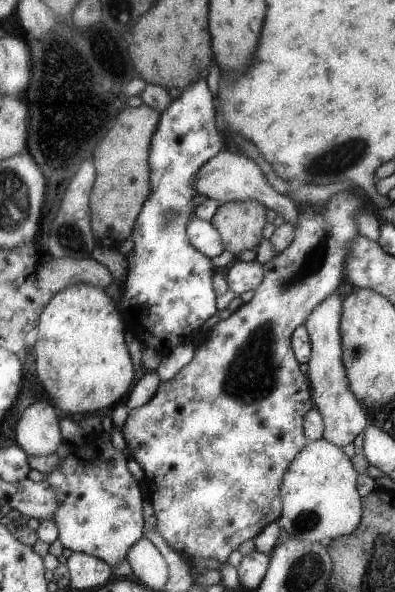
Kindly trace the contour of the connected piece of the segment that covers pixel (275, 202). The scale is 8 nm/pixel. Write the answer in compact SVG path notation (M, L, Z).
M223 150L209 162L206 162L198 174L197 188L200 194L207 196L209 199L217 199L222 203L235 201L259 201L266 207L271 208L277 214L283 217L283 222L295 225L297 222L298 212L296 204L291 201L288 196L281 195L267 180L267 176L263 174L261 166L245 156L237 152L229 152Z

